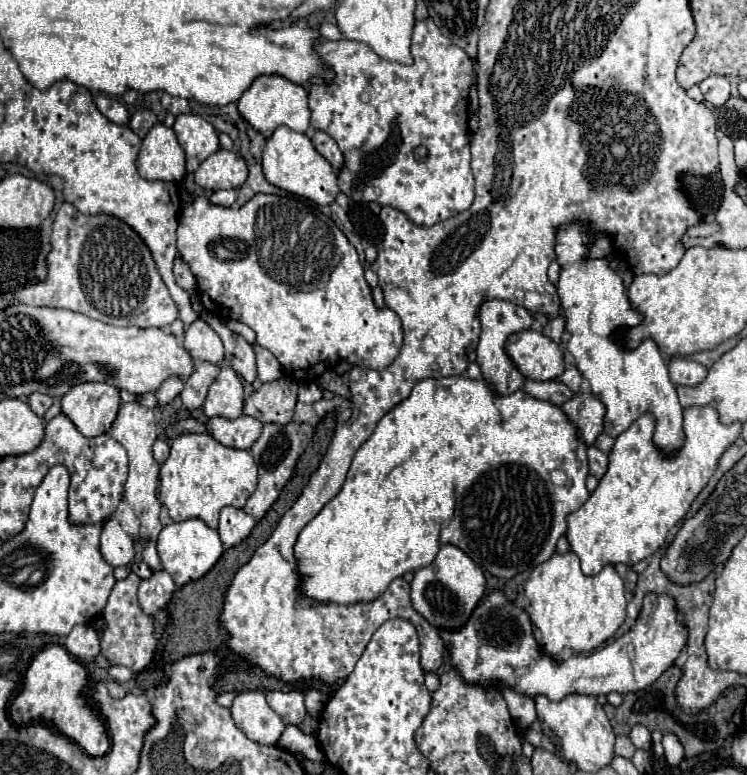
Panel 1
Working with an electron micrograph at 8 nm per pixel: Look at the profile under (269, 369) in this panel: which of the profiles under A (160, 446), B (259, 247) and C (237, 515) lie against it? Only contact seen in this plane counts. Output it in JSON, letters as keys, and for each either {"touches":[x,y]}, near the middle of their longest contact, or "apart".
{"A":"apart","B":{"touches":[273,355]},"C":"apart"}

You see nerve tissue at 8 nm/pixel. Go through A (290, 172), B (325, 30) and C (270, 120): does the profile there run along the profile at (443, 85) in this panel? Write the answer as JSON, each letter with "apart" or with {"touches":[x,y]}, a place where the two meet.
{"A":{"touches":[337,181]},"B":{"touches":[331,40]},"C":{"touches":[309,108]}}

